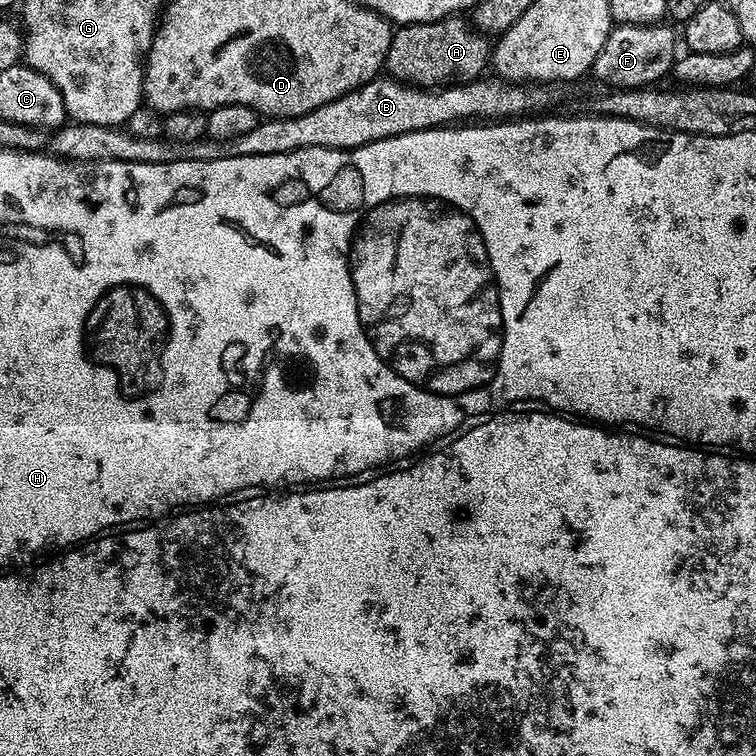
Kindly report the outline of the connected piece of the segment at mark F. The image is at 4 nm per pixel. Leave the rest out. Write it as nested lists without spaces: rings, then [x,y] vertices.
[[[667,23],[659,24],[616,24],[612,33],[608,36],[606,46],[598,54],[594,65],[594,76],[597,76],[607,87],[612,90],[617,89],[647,89],[655,85],[655,80],[660,80],[664,75],[673,71],[678,59],[676,52],[676,40],[678,44],[678,32],[672,28],[667,28]]]

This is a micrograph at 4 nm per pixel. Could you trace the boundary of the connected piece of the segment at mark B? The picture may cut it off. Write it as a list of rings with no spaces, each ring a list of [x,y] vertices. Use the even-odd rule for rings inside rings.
[[[377,78],[369,84],[363,84],[352,92],[347,92],[342,98],[320,106],[318,110],[310,110],[310,114],[302,114],[294,118],[264,118],[260,125],[242,138],[233,140],[195,140],[194,142],[178,142],[167,138],[138,138],[123,127],[90,126],[75,122],[65,123],[63,128],[57,128],[50,136],[50,152],[53,156],[61,156],[64,160],[78,162],[146,162],[147,164],[165,164],[175,160],[213,160],[223,156],[261,156],[262,154],[286,154],[303,148],[357,148],[382,138],[397,136],[403,132],[417,132],[427,128],[442,128],[455,125],[457,122],[472,122],[477,118],[494,122],[499,118],[518,118],[523,114],[532,114],[535,108],[552,110],[564,96],[565,89],[558,84],[511,84],[508,80],[499,78],[481,78],[471,80],[468,84],[449,84],[443,88],[418,88],[414,84],[406,84],[403,80]]]

